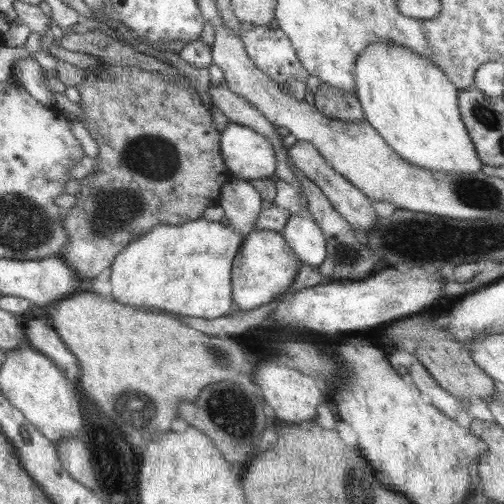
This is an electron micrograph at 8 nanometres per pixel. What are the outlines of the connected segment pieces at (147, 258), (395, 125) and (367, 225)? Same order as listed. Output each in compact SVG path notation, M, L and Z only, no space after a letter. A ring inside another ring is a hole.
M204 218L176 226L156 225L115 258L110 266L110 298L177 316L213 319L228 315L233 299L230 298L230 268L244 238L230 224Z
M372 43L355 60L356 99L363 106L368 121L388 144L408 162L416 166L448 174L480 171L483 162L477 157L458 107L460 90L447 78L440 67L400 43Z
M297 140L293 146L290 146L289 156L295 166L300 169L316 186L319 186L329 203L354 229L360 232L371 231L379 217L373 208L372 200L369 199L359 188L356 188L351 182L348 182L341 174L338 174L327 162L320 156L318 149L306 140Z

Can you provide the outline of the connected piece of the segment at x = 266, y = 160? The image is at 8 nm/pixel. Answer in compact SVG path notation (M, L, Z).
M229 121L222 134L220 150L223 150L223 161L233 176L254 181L277 172L275 147L259 131Z

